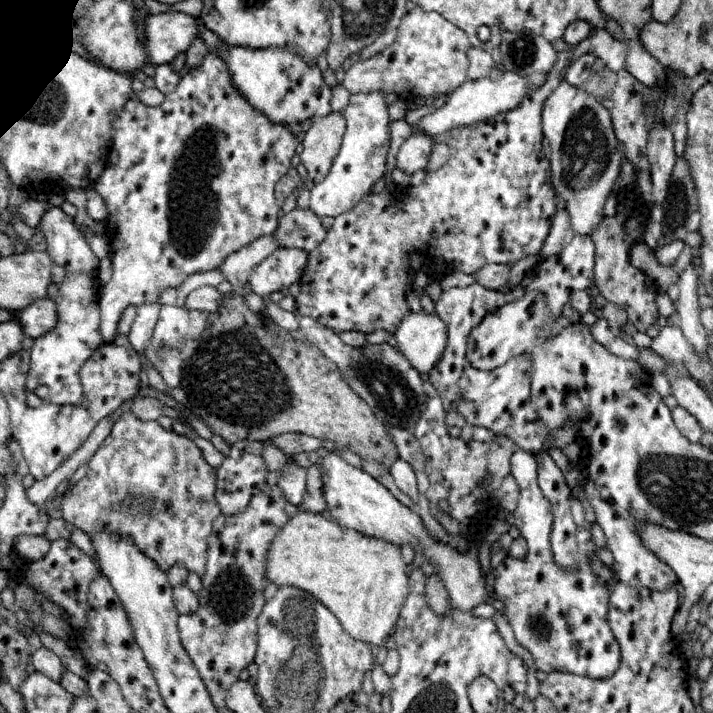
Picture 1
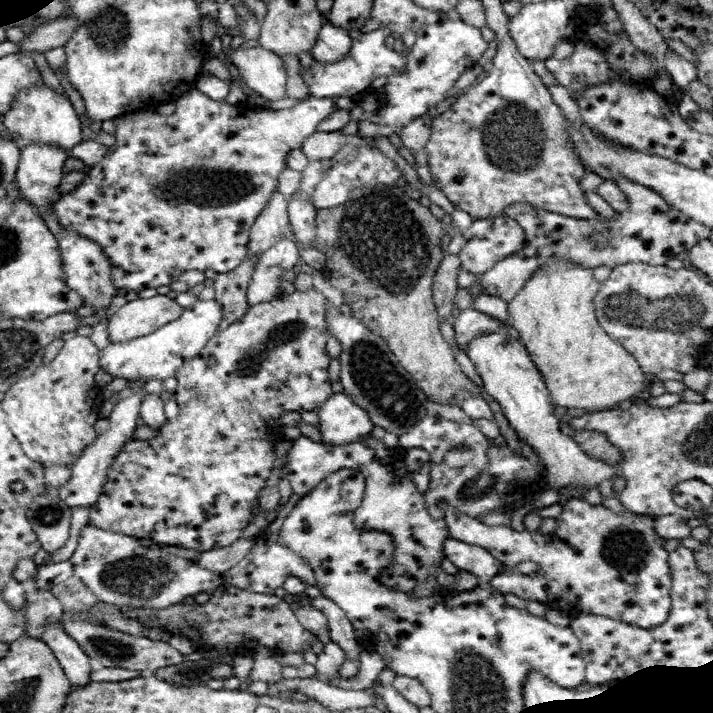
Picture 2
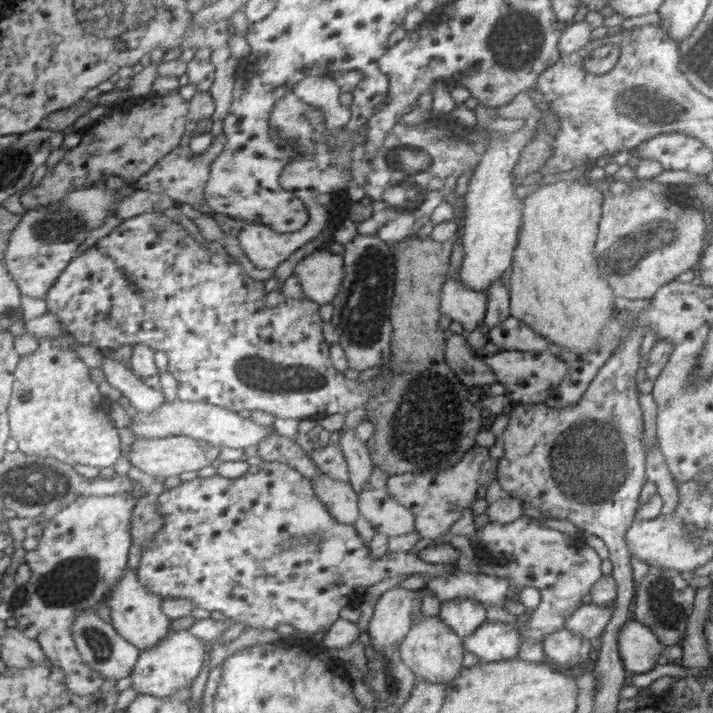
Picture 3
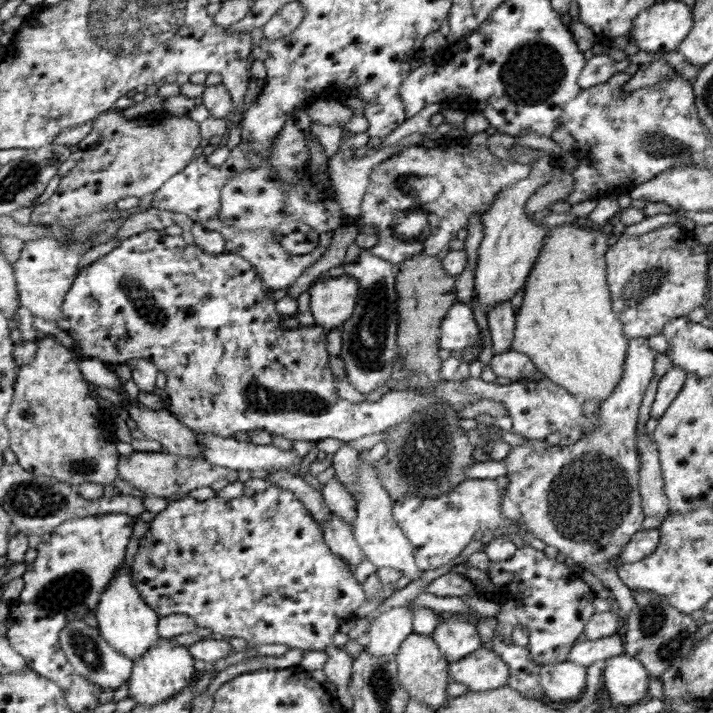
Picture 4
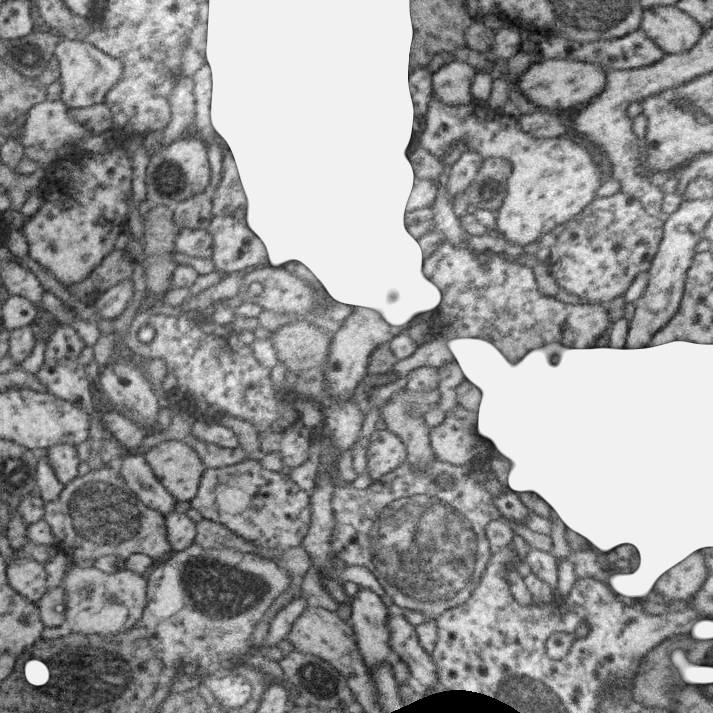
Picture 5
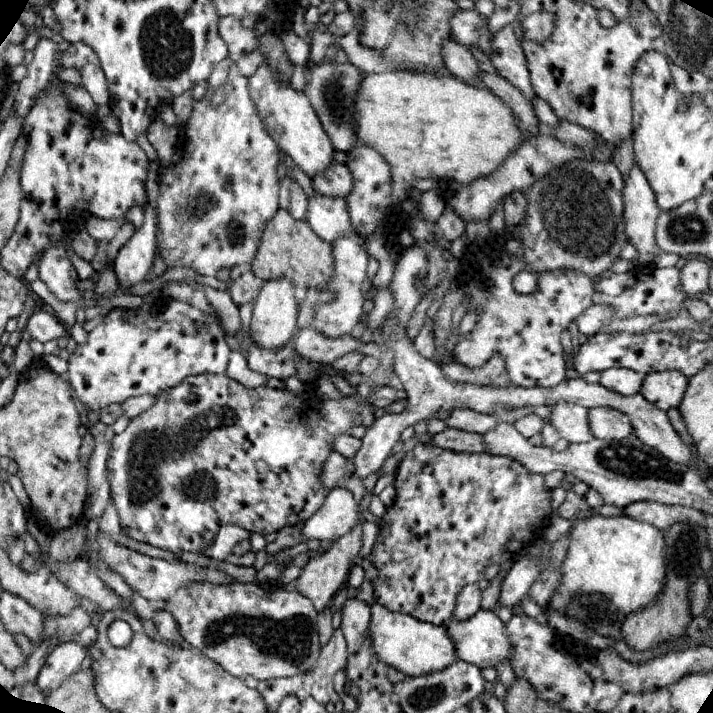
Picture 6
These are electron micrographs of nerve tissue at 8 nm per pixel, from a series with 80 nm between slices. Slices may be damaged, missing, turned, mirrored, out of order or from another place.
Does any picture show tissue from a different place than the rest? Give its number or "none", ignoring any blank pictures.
5

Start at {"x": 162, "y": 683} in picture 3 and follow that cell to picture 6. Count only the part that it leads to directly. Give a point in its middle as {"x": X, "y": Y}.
{"x": 481, "y": 639}

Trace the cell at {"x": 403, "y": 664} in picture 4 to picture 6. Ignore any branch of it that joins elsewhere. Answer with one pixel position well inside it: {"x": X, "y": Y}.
{"x": 608, "y": 423}

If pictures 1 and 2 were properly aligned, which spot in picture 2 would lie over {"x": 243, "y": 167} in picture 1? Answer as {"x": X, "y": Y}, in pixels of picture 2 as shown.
{"x": 170, "y": 237}

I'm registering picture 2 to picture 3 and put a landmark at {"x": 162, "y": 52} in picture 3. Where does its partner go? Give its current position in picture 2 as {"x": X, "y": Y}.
{"x": 302, "y": 689}

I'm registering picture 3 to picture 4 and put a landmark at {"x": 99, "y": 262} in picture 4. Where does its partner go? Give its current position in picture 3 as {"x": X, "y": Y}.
{"x": 91, "y": 246}

